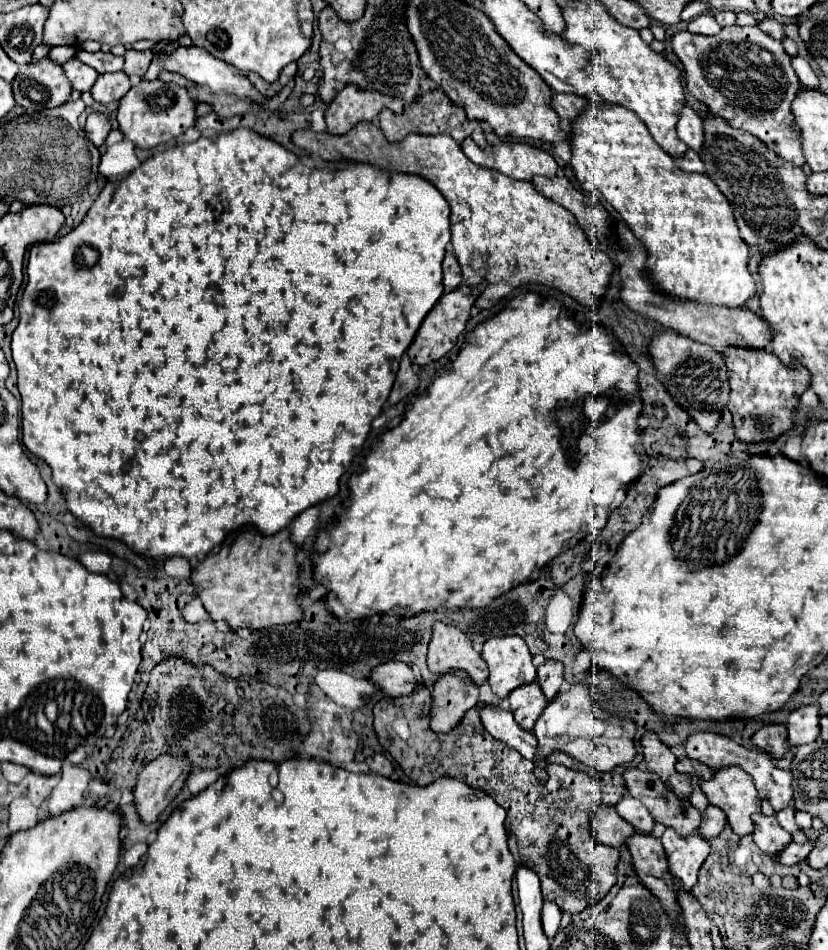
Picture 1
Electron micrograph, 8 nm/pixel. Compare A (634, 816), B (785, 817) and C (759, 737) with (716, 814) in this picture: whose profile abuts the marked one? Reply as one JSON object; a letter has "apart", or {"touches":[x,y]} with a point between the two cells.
{"A":"apart","B":"apart","C":"apart"}

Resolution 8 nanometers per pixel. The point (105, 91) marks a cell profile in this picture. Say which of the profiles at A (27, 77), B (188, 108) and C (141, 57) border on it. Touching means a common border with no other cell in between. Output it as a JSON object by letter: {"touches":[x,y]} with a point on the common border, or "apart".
{"A":"apart","B":{"touches":[125,93]},"C":{"touches":[127,76]}}

